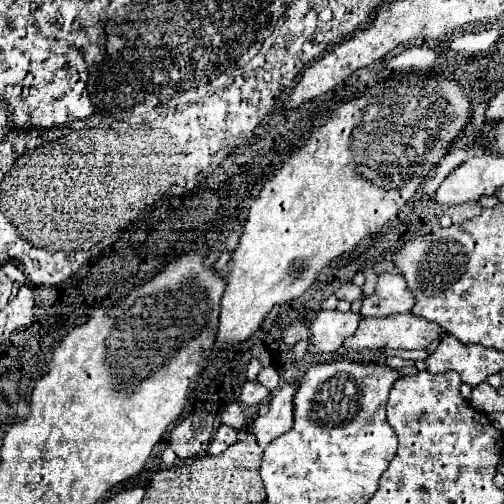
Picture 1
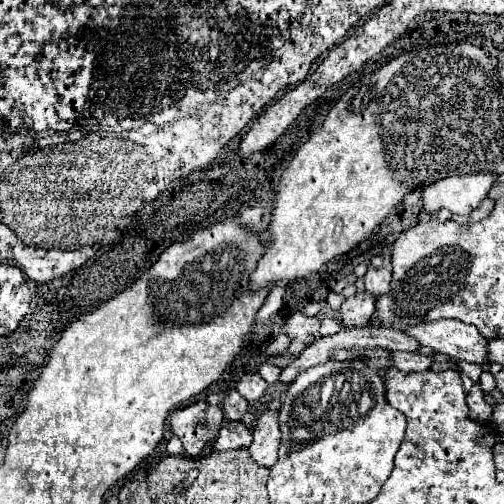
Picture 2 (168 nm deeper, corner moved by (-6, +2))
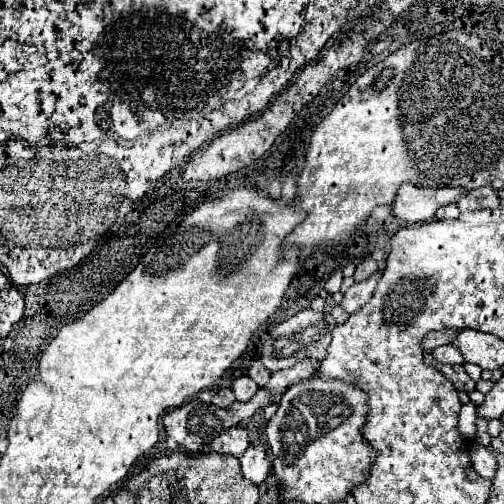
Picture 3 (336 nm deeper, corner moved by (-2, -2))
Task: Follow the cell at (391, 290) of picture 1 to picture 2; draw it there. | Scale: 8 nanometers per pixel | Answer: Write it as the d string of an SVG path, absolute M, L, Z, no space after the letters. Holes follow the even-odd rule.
M384 263L382 267L372 267L370 265L366 275L364 275L366 289L370 289L370 293L380 297L382 293L388 293L388 289L390 289L390 277L392 277L390 263Z

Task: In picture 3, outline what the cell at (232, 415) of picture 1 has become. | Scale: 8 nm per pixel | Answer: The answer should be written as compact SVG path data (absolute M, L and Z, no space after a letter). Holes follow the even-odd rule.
M222 389L222 391L218 391L214 399L216 399L216 405L218 405L220 409L230 409L230 405L236 401L232 389Z

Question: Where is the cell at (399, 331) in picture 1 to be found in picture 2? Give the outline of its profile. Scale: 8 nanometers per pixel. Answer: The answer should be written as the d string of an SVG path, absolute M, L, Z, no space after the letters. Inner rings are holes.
M442 319L408 327L404 333L416 337L420 345L434 349L456 359L464 359L476 365L488 363L488 339L480 335L474 325L466 325L454 319Z

